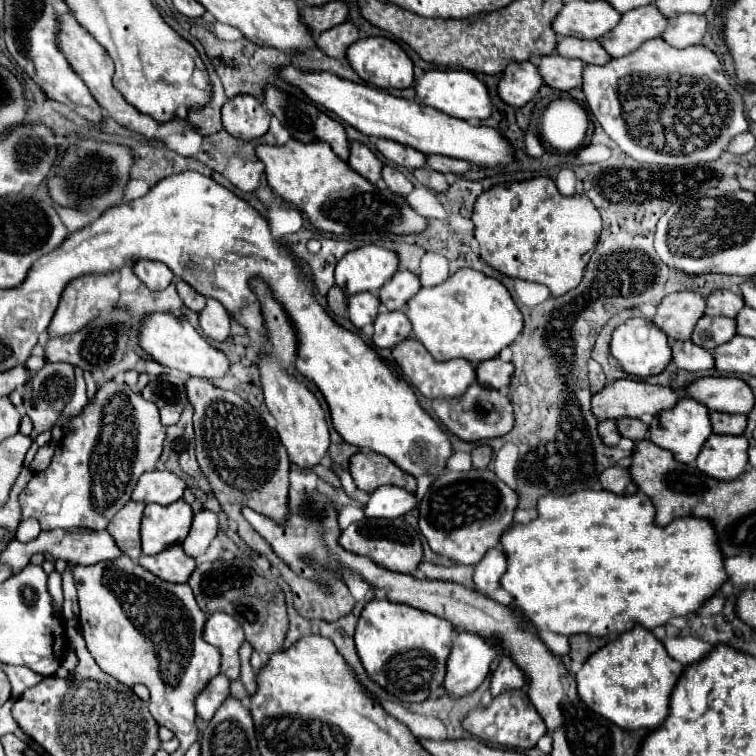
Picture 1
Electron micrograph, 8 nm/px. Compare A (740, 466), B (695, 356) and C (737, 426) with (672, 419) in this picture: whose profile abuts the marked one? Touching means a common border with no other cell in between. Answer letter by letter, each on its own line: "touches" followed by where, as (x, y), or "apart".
A: touches (701, 447)
B: apart
C: touches (710, 421)

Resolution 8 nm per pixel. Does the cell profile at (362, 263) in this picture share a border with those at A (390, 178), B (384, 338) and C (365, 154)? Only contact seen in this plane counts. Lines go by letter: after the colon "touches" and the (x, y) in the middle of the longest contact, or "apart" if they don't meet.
A: apart
B: apart
C: apart

